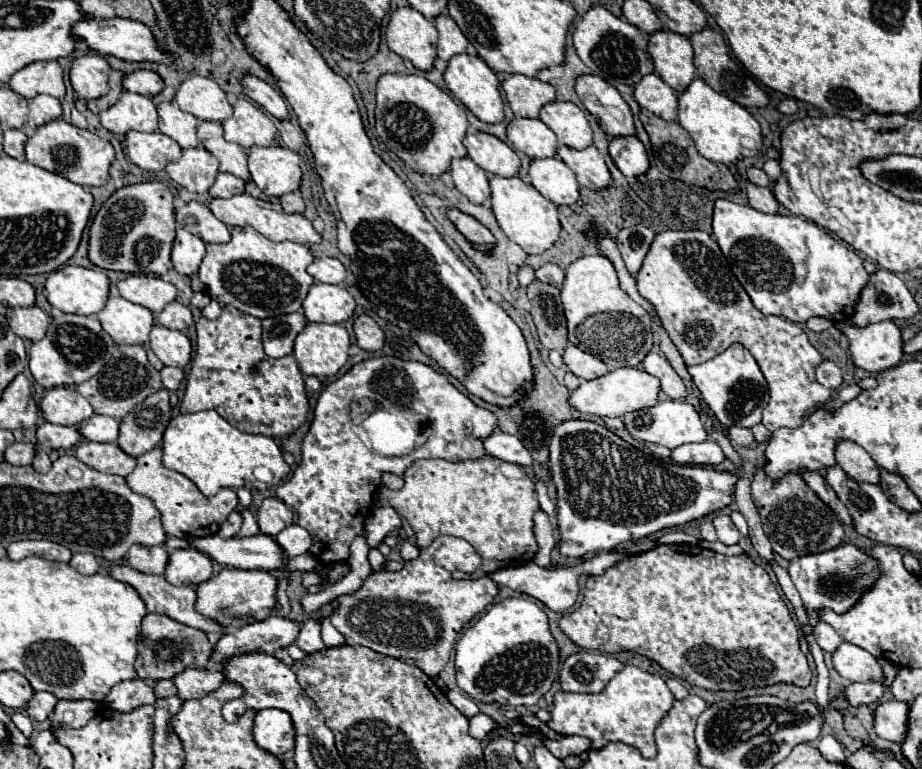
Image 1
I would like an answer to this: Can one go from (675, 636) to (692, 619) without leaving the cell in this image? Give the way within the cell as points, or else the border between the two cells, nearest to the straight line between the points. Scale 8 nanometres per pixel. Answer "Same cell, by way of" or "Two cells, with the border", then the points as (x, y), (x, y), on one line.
Same cell, by way of (685, 629)

